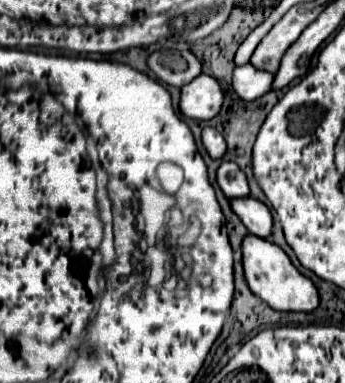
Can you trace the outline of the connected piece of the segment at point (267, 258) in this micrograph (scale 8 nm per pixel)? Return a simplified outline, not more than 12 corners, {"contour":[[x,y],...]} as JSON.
{"contour":[[247,234],[249,290],[275,310],[311,312],[315,284],[271,240]]}

